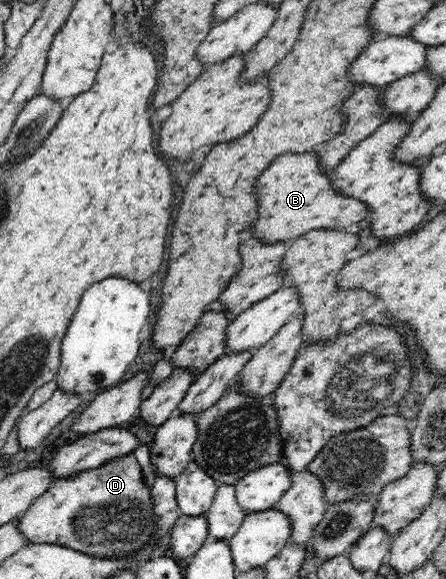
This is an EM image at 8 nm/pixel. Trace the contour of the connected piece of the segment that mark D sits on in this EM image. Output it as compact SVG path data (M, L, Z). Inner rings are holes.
M130 453L114 460L109 460L103 465L97 466L93 469L81 470L80 472L71 474L69 477L62 477L55 479L53 485L44 491L34 502L25 510L25 512L20 516L20 530L26 536L29 543L36 544L51 544L62 546L63 548L68 548L82 554L90 555L94 558L120 558L120 561L124 561L125 558L134 557L137 553L144 551L147 547L154 547L156 549L155 555L160 553L161 548L165 549L168 544L168 539L159 538L157 536L156 530L158 530L158 515L156 515L156 505L154 505L154 497L152 494L151 487L146 483L144 479L144 473L142 473L142 467L134 453Z

